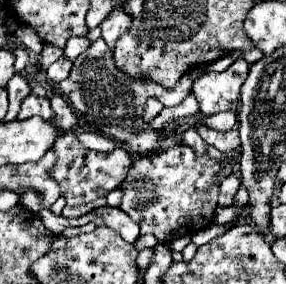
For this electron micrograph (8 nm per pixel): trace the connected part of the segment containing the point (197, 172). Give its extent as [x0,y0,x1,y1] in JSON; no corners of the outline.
[121,144,219,244]

